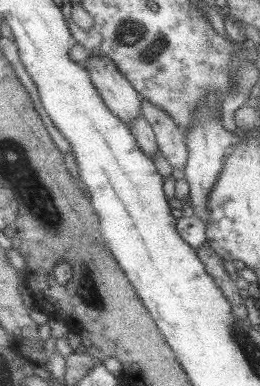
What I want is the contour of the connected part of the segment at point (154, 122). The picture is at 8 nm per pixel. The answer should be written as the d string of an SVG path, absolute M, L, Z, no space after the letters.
M142 99L142 114L150 123L157 139L159 153L172 164L172 167L184 167L188 157L188 147L184 141L185 129L180 128L170 114Z

